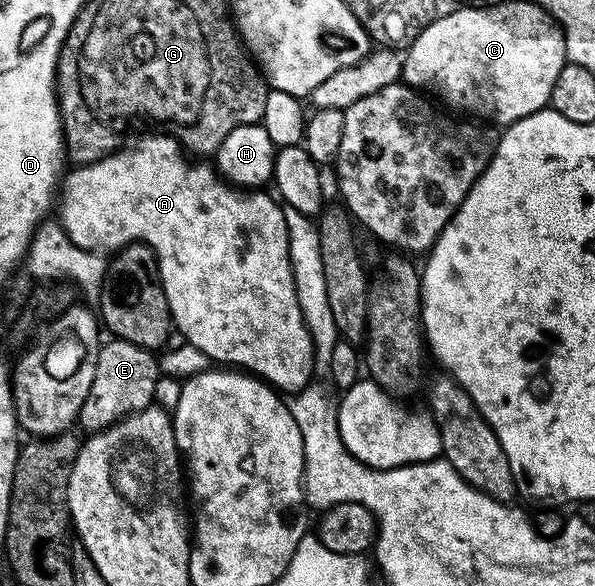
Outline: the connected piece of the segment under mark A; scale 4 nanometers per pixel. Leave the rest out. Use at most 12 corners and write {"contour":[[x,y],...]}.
{"contour":[[152,132],[63,175],[83,250],[145,242],[175,329],[303,390],[284,206]]}

